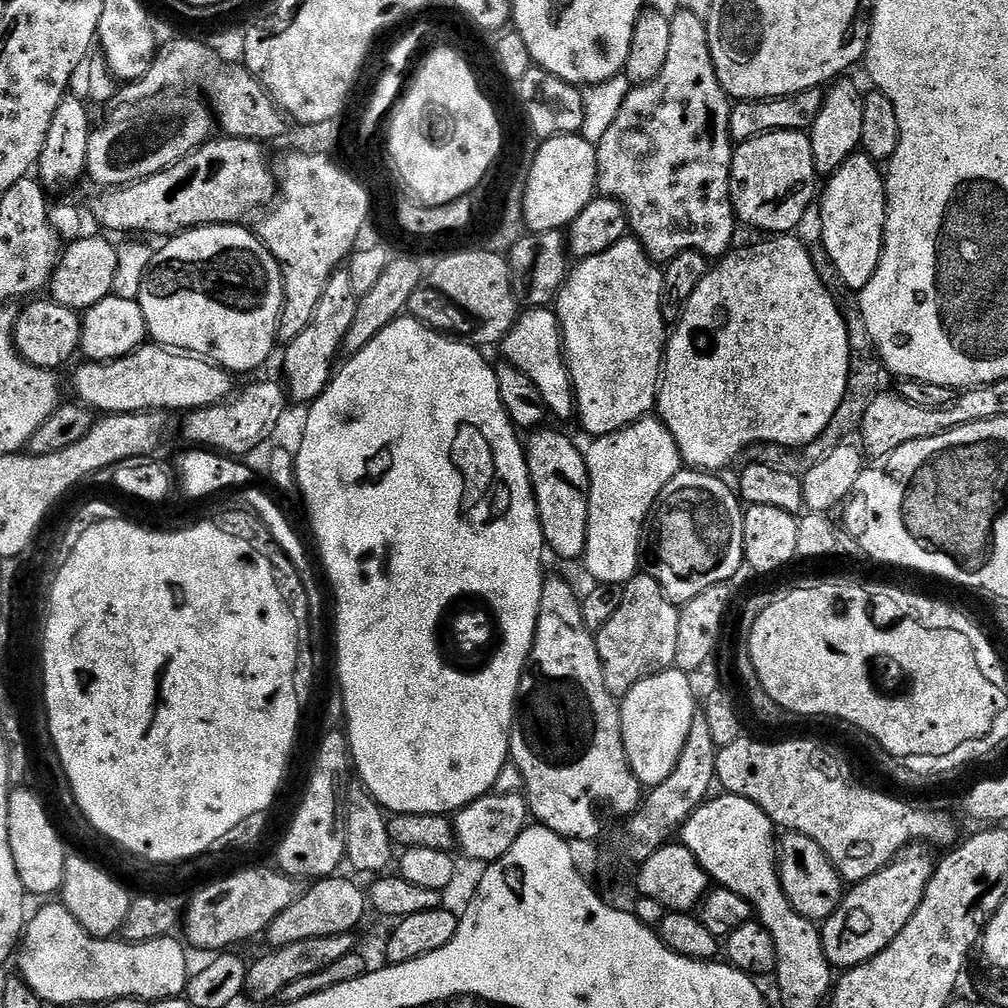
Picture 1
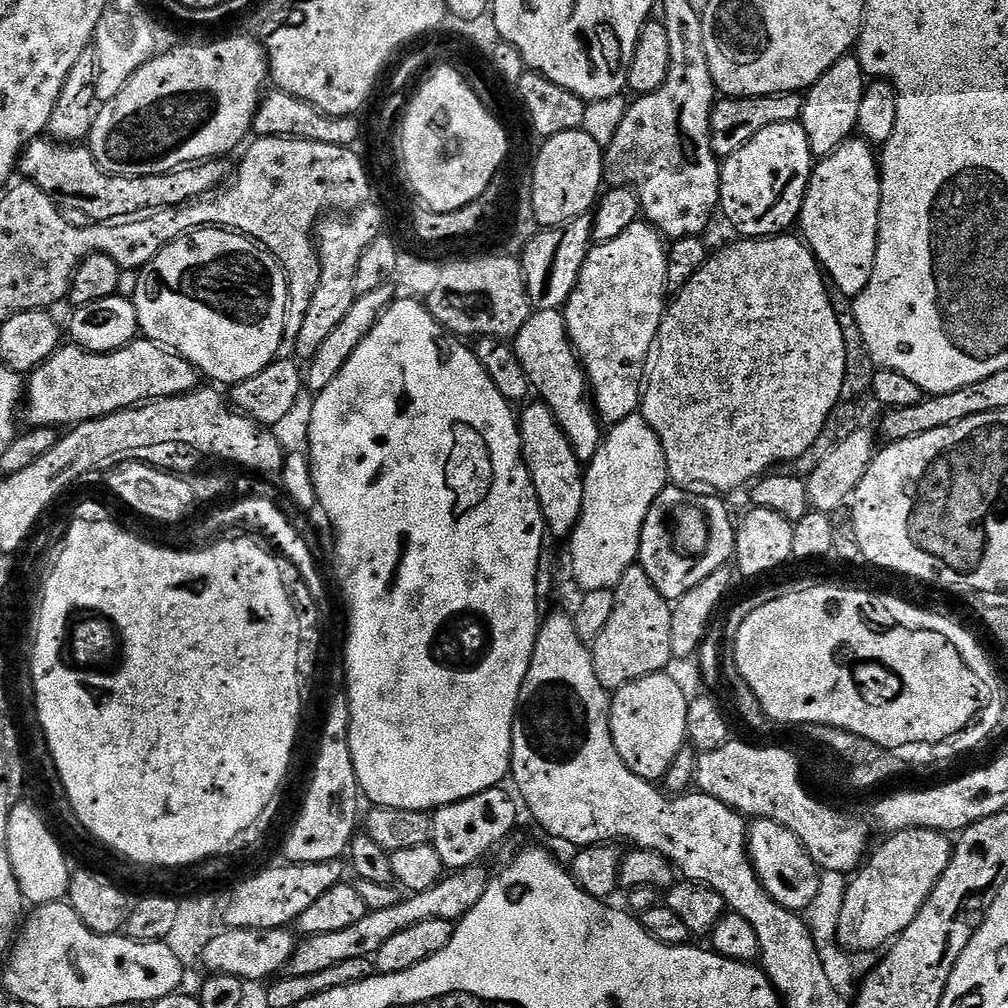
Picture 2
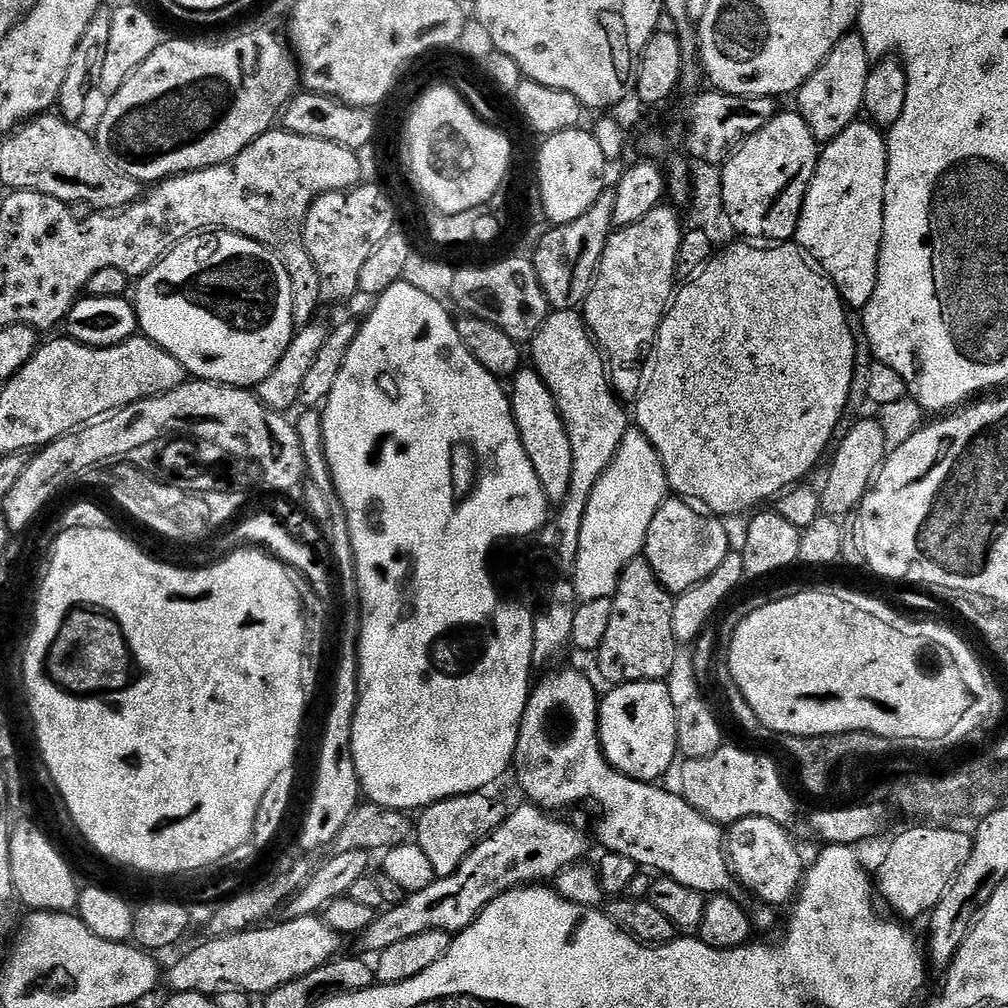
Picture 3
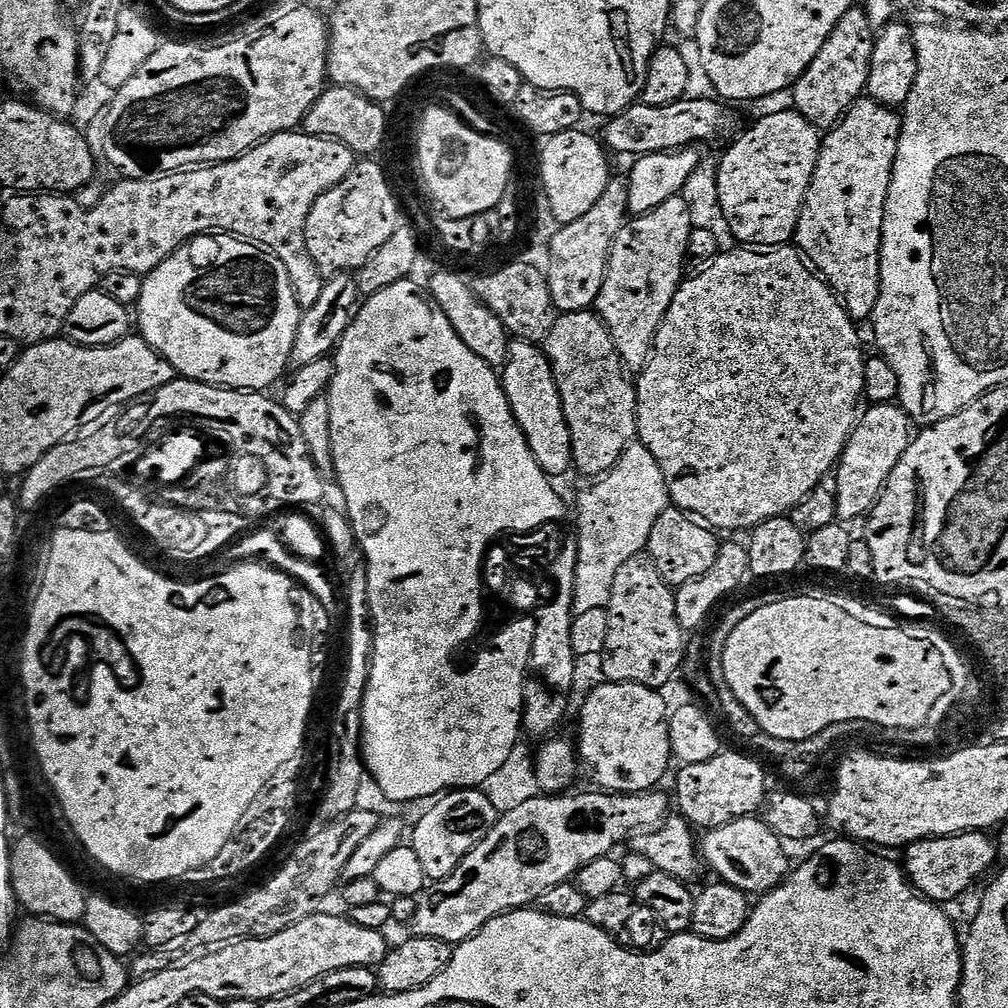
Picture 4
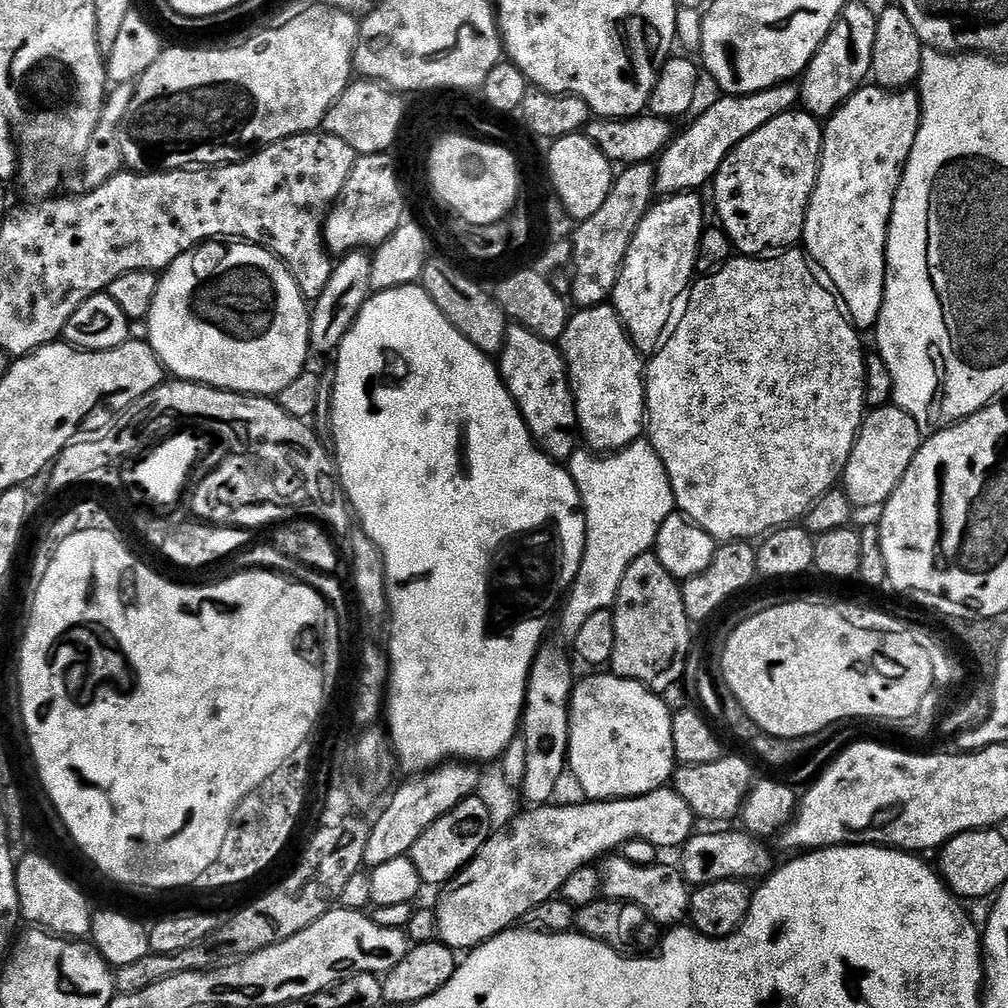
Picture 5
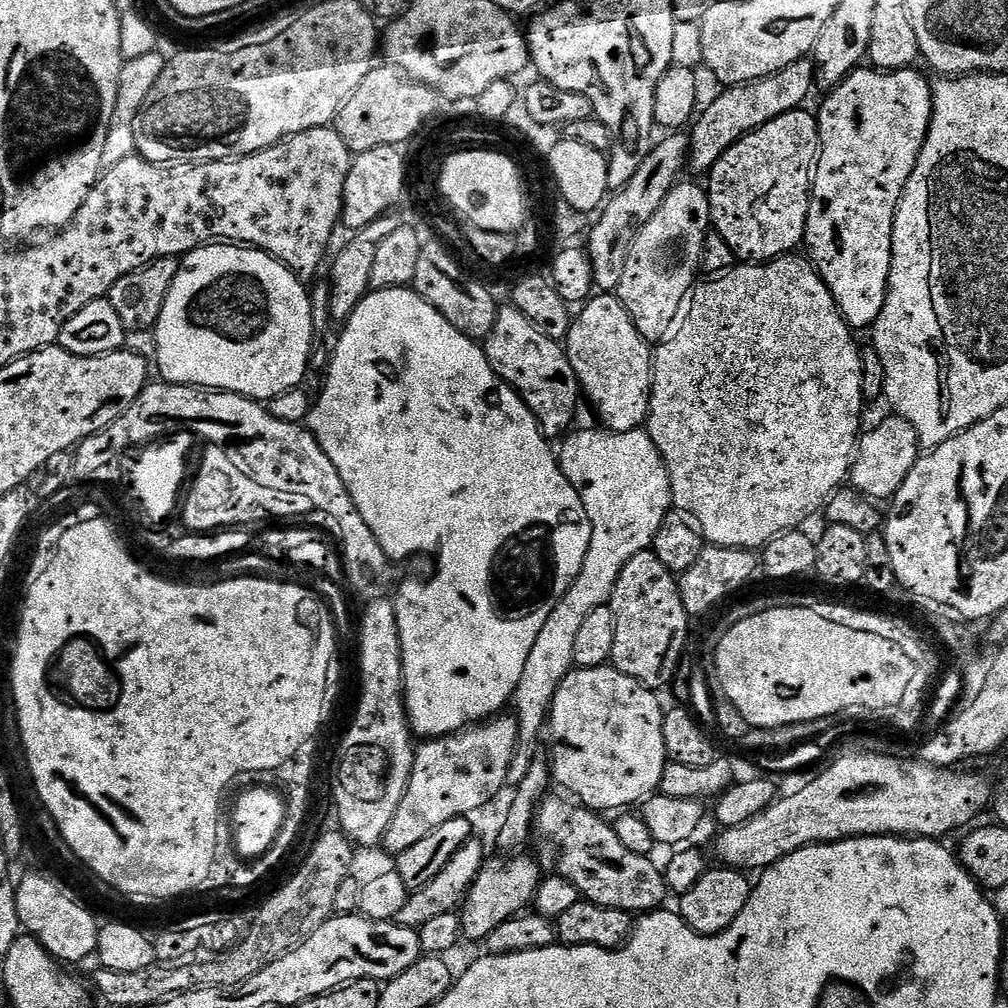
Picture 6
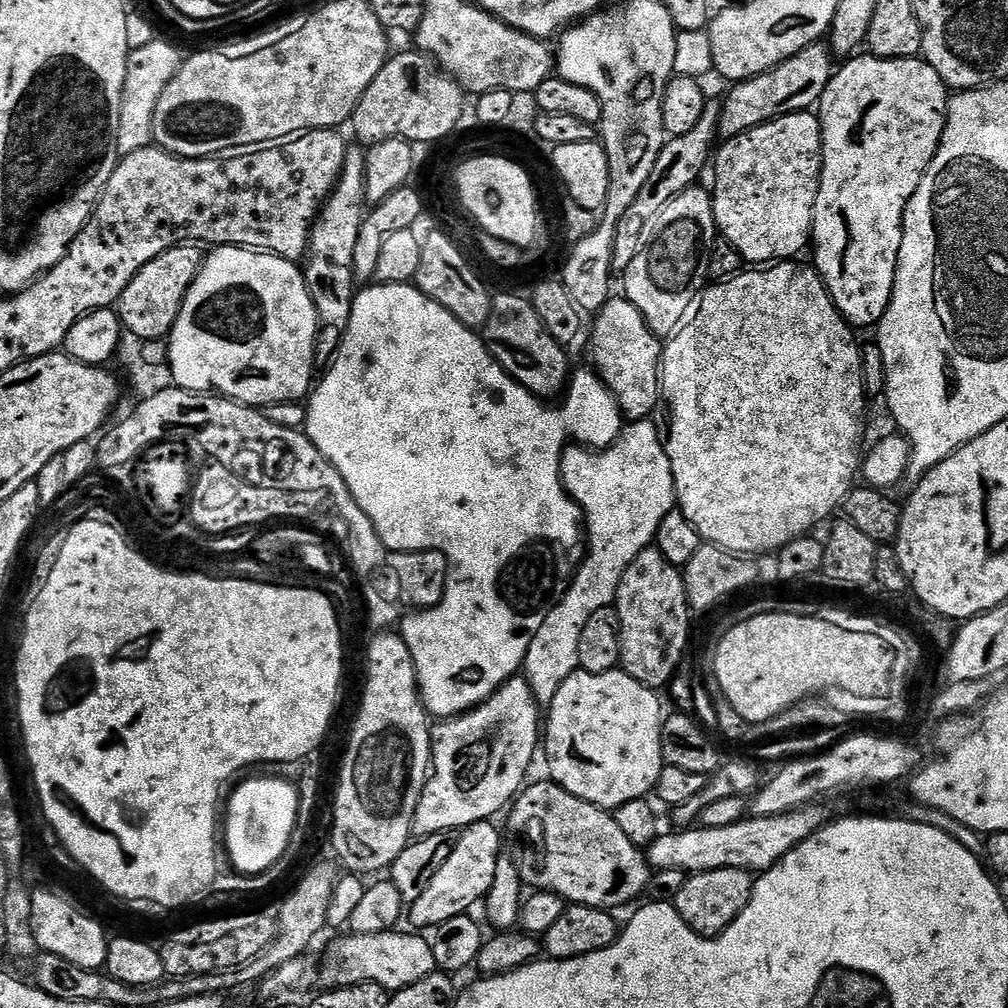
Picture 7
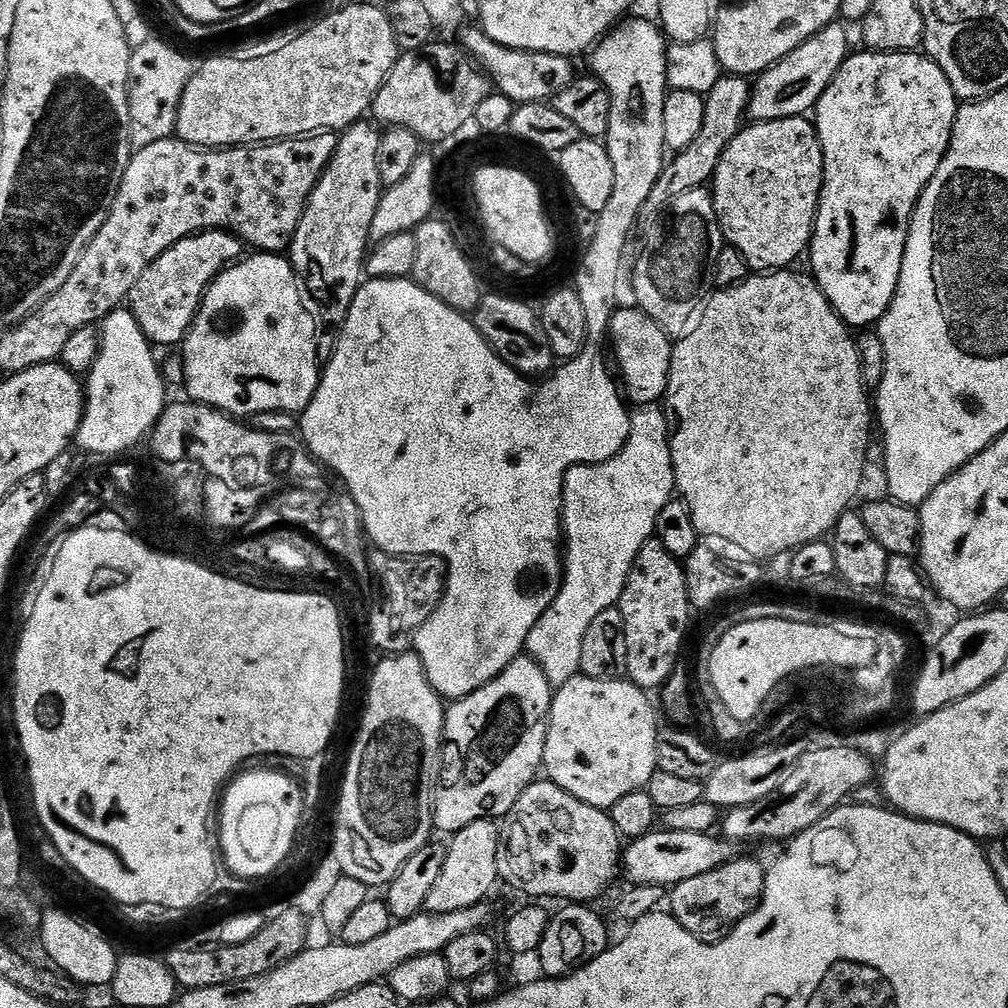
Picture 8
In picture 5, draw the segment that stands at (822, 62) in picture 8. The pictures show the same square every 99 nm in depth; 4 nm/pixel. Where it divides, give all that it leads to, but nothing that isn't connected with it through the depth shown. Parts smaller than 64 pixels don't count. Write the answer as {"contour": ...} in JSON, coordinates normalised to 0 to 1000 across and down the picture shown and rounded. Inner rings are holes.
{"contour":[[[783,81],[743,95],[718,93],[713,97],[715,99],[708,100],[676,135],[674,132],[655,152],[650,164],[652,191],[665,195],[694,188],[690,187],[696,186],[697,183],[705,184],[710,178],[710,170],[727,147],[744,137],[744,133],[756,129],[760,121],[772,117],[772,113],[780,113],[791,106],[794,88],[789,82]]]}

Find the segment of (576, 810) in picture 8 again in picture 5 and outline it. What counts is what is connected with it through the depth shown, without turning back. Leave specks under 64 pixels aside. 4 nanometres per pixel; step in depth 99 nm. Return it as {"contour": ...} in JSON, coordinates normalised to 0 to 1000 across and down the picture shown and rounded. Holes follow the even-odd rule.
{"contour":[[[607,847],[594,858],[593,866],[596,886],[602,892],[617,893],[621,897],[637,899],[637,903],[641,903],[643,912],[652,919],[674,918],[683,908],[687,885],[674,860],[667,858],[666,861],[662,855],[645,859],[629,859],[621,855],[619,849]]]}

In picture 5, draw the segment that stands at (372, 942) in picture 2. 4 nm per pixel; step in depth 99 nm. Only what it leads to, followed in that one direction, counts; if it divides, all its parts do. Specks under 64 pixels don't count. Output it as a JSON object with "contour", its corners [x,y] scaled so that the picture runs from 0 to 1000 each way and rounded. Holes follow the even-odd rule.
{"contour":[[[666,780],[620,794],[583,794],[571,799],[552,797],[525,801],[525,806],[517,805],[505,819],[489,824],[471,851],[449,873],[436,882],[437,890],[431,896],[431,904],[433,927],[438,937],[446,938],[456,946],[463,945],[475,937],[481,937],[495,925],[502,925],[515,918],[521,907],[530,903],[530,899],[549,892],[562,871],[569,867],[569,863],[584,860],[588,855],[610,846],[629,831],[637,831],[656,843],[675,843],[691,824],[692,811],[685,804],[685,799],[677,792],[677,788],[673,788]]]}

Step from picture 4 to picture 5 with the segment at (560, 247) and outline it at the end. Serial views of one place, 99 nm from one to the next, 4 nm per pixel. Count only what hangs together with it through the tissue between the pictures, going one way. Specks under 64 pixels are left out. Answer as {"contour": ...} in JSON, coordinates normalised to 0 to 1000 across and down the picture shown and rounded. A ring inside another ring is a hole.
{"contour":[[[646,162],[624,163],[619,171],[610,176],[607,188],[597,200],[597,208],[585,216],[574,219],[567,231],[567,294],[565,298],[572,307],[588,306],[604,301],[609,284],[613,280],[619,253],[643,207],[649,201],[651,169]]]}

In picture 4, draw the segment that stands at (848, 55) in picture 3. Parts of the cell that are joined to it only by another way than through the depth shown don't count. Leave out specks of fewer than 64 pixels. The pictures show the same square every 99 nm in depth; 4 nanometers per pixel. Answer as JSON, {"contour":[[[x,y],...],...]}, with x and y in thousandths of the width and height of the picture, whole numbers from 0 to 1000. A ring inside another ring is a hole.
{"contour":[[[847,6],[835,14],[835,18],[831,18],[831,26],[827,26],[823,38],[819,38],[815,50],[812,50],[808,62],[804,62],[802,68],[784,88],[784,96],[790,102],[787,103],[789,110],[800,117],[800,121],[804,121],[811,129],[824,129],[844,109],[845,104],[858,94],[869,38],[867,25],[856,7]]]}

